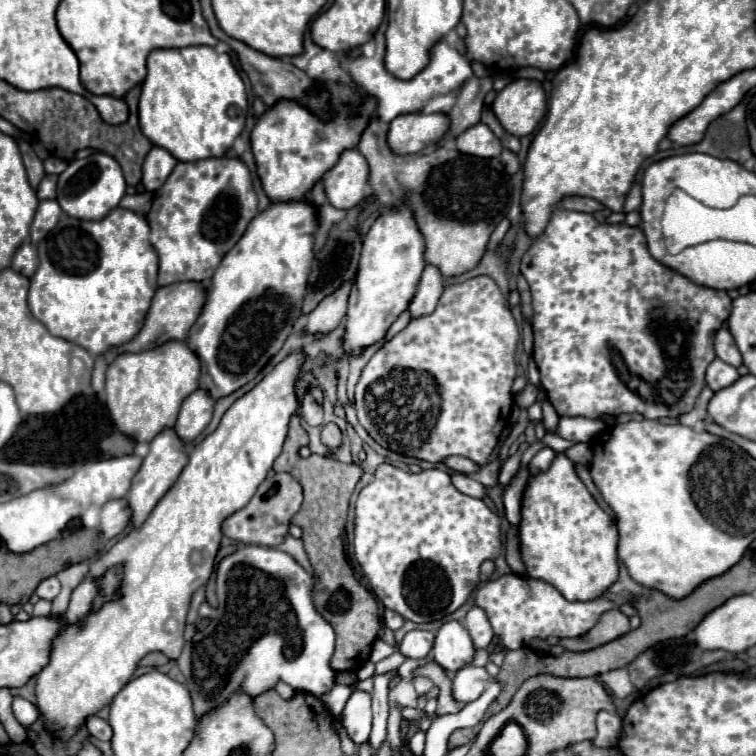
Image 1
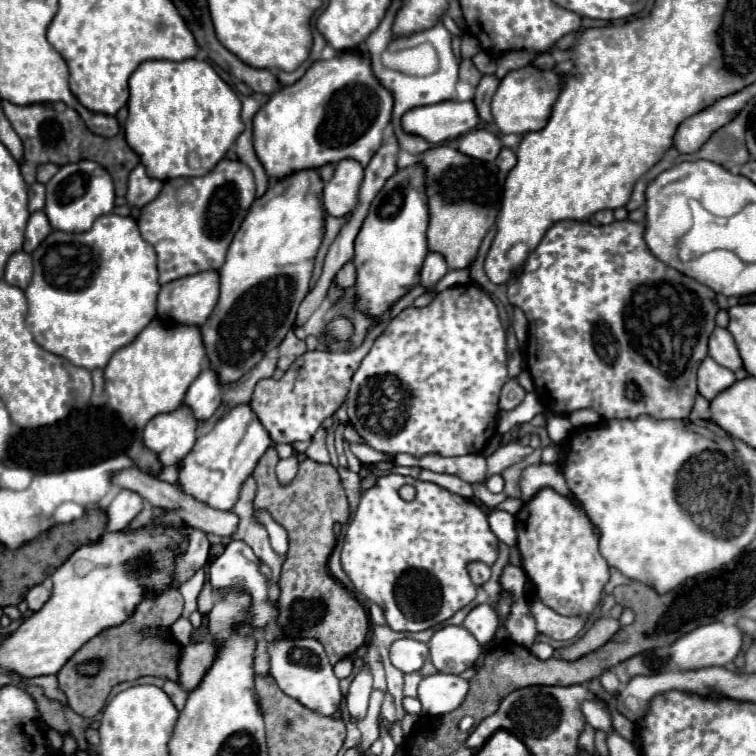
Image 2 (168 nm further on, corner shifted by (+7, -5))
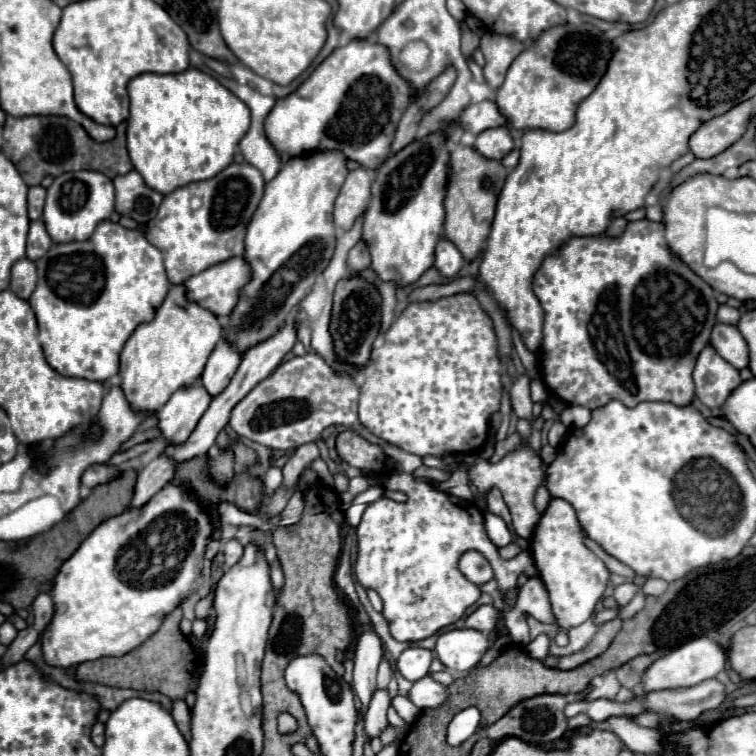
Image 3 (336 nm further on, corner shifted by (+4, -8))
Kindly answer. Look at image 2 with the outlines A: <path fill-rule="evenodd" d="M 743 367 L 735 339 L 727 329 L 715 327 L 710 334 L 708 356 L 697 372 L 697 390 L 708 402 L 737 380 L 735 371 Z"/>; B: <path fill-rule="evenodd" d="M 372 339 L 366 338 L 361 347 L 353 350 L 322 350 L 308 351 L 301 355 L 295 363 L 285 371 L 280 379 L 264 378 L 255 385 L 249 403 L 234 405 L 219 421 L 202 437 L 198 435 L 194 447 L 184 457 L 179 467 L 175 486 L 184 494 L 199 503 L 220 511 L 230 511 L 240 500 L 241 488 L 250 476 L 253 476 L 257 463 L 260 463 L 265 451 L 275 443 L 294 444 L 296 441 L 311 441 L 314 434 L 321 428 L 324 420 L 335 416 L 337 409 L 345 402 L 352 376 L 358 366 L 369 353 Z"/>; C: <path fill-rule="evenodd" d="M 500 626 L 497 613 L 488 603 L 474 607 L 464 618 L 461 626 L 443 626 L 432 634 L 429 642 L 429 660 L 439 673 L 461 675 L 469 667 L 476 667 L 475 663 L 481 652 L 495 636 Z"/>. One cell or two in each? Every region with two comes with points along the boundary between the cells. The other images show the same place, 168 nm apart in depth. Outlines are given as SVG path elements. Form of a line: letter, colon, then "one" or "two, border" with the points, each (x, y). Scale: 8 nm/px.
A: two, border (708, 356), (711, 356), (720, 365), (733, 372)
B: two, border (249, 403), (252, 411), (273, 442)
C: two, border (460, 626), (463, 626), (484, 648)

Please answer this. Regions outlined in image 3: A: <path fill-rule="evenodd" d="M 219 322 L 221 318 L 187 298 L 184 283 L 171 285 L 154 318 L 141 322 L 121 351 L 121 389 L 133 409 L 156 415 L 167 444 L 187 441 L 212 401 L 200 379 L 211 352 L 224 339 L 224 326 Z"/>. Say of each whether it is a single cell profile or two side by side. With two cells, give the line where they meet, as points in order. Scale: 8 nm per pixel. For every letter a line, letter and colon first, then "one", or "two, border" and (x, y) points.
A: two, border (199, 381), (197, 380), (190, 385), (179, 387), (155, 414)

